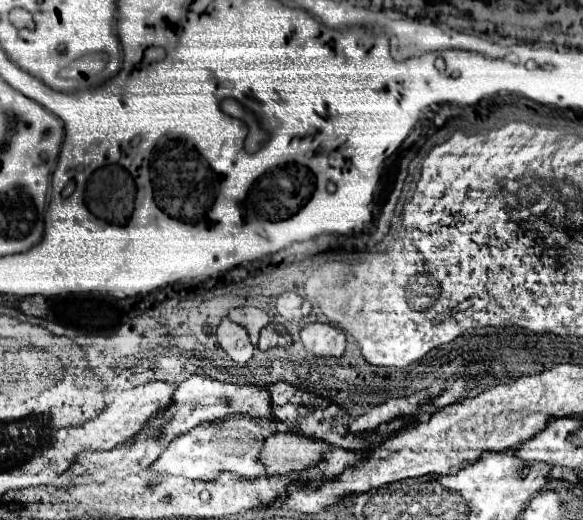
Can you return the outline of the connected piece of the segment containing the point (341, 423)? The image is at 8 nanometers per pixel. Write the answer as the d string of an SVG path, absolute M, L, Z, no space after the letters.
M277 382L277 384L267 384L267 390L271 390L271 408L273 408L273 420L275 422L285 422L289 426L293 426L293 432L299 432L307 438L315 438L315 440L323 440L329 442L331 446L339 446L345 450L365 450L371 440L363 440L363 436L353 436L349 434L349 416L347 412L343 412L337 404L327 402L319 396L313 396L309 392L301 392L285 382Z

